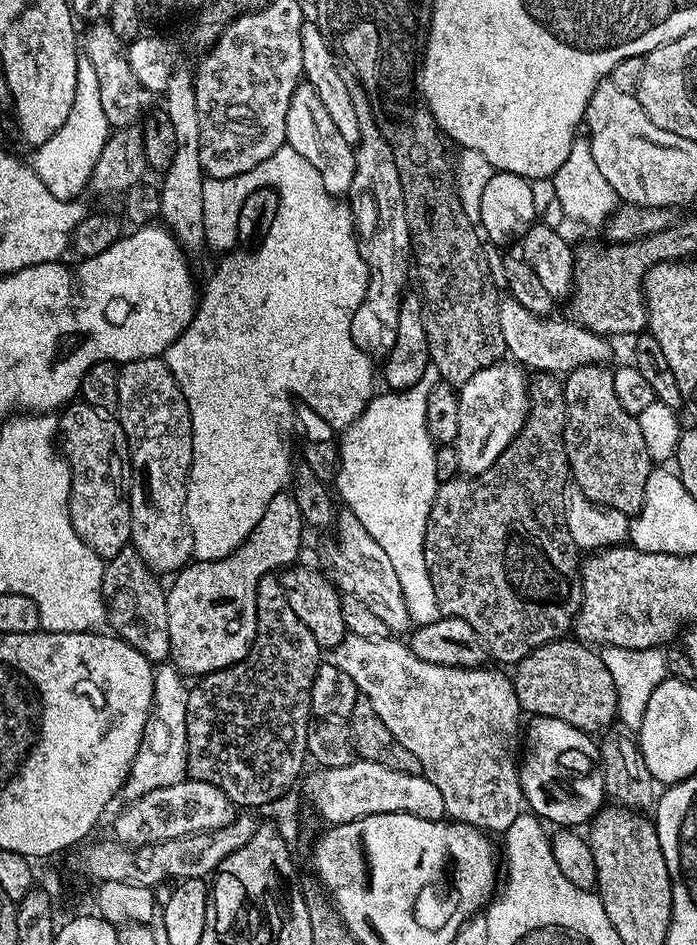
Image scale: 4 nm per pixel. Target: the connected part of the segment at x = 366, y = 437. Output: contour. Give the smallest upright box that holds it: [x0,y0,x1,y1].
[334,362,442,626]

